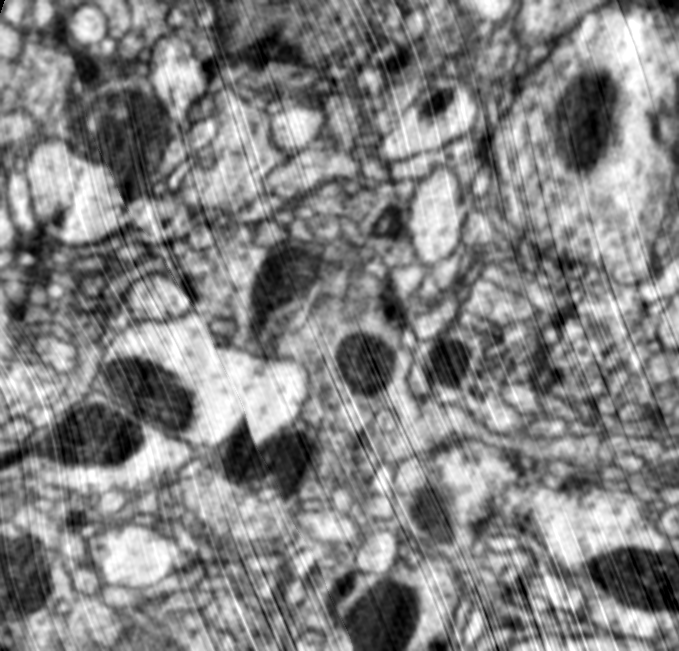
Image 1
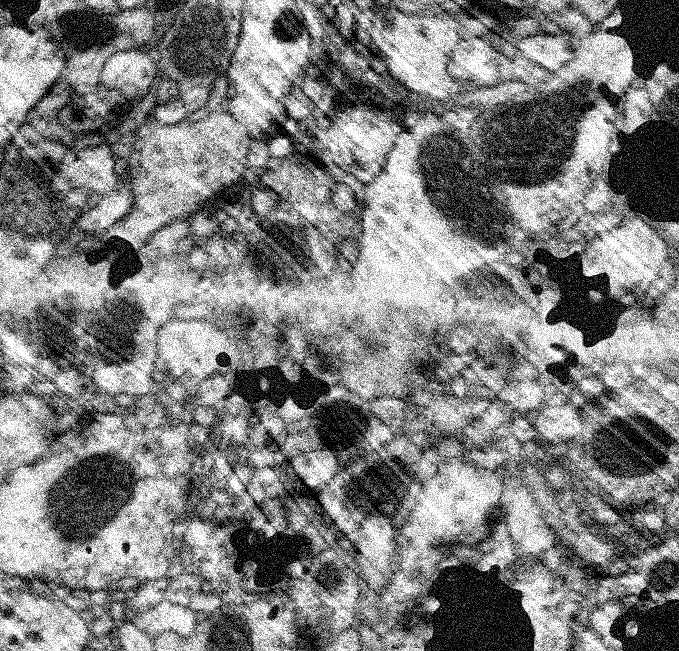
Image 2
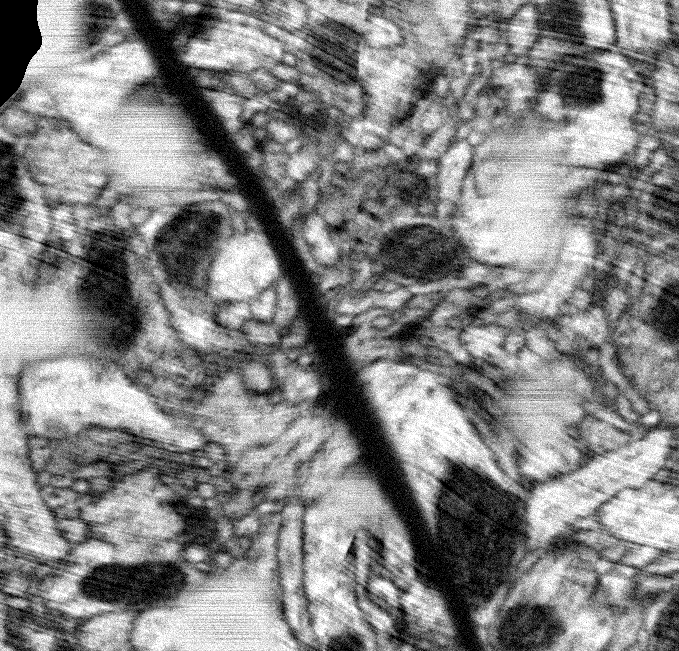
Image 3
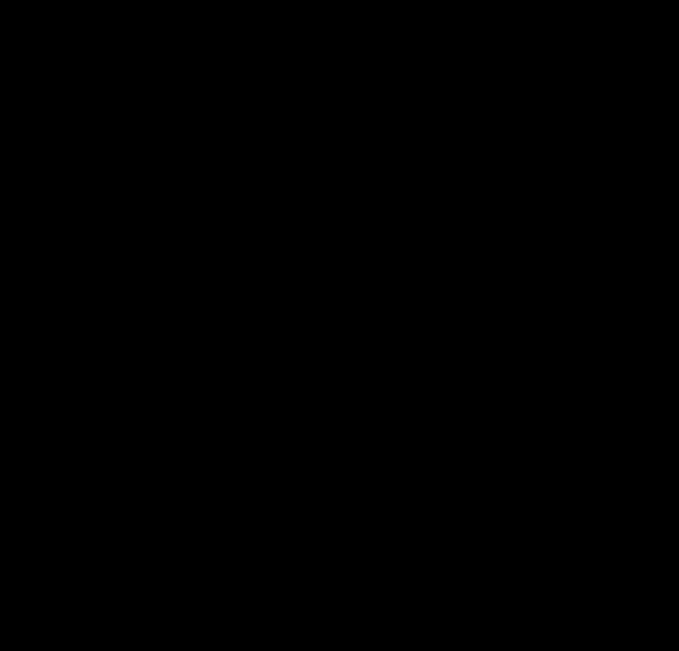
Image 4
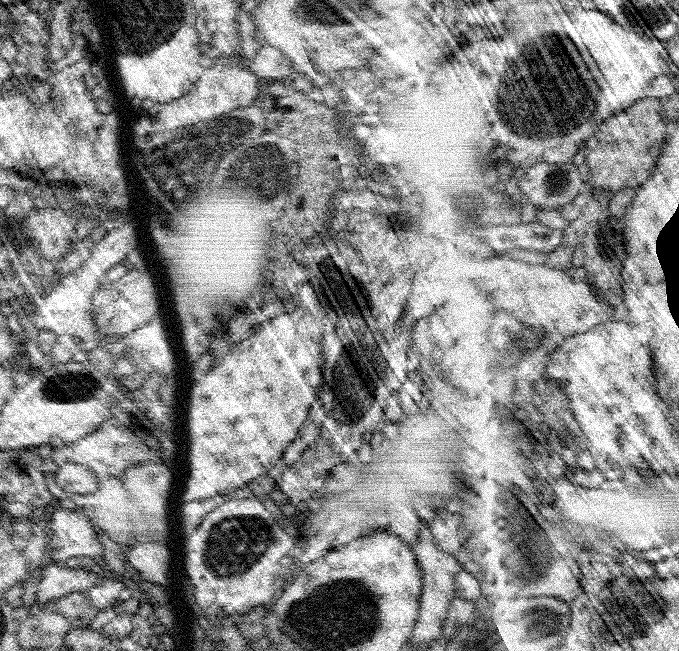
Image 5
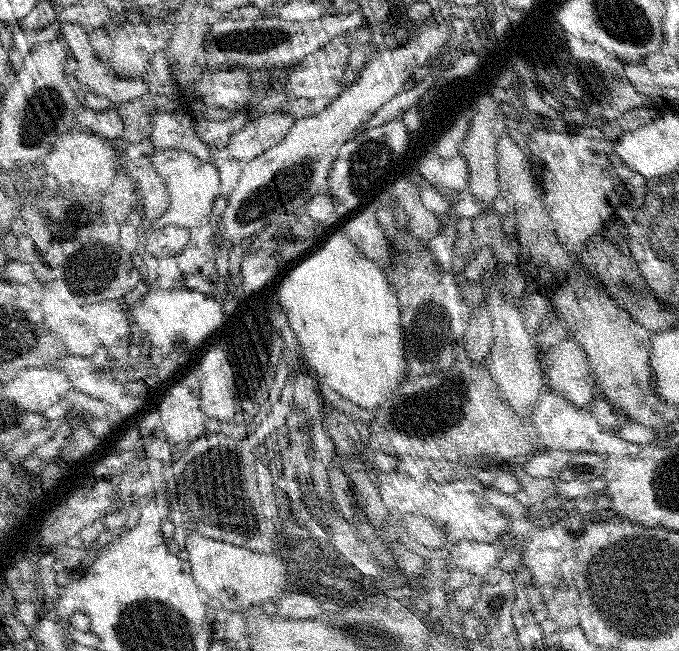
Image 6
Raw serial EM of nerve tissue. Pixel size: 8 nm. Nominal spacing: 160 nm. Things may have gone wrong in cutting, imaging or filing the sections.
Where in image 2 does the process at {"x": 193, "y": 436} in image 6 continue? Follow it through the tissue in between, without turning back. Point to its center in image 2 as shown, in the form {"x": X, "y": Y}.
{"x": 555, "y": 423}

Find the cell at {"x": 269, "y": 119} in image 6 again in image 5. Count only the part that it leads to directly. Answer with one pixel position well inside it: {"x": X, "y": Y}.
{"x": 155, "y": 562}

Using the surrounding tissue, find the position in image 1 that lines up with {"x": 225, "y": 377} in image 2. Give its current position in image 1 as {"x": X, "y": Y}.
{"x": 450, "y": 235}

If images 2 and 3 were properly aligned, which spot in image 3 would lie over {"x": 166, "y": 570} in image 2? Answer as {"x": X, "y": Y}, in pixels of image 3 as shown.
{"x": 242, "y": 91}

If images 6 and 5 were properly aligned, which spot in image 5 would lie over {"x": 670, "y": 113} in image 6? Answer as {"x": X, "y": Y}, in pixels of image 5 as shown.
{"x": 583, "y": 533}

